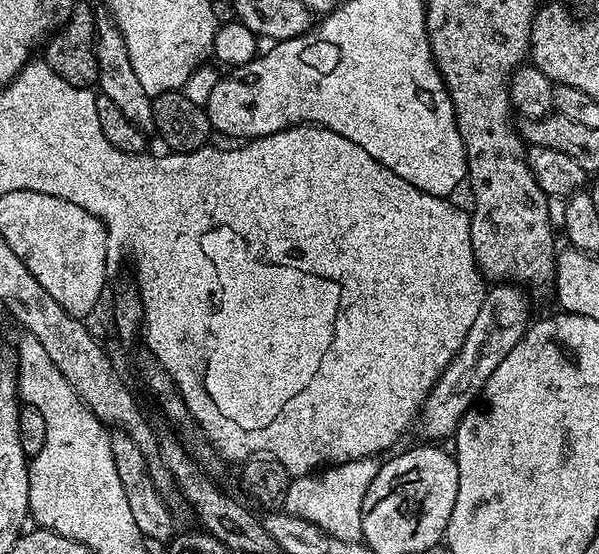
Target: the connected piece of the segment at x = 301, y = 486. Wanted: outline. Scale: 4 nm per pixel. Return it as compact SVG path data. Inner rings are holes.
M368 457L362 460L361 465L351 461L337 463L309 475L292 478L283 497L283 507L293 509L300 519L308 519L322 531L340 537L358 536L363 530L362 499L380 465L378 458Z

